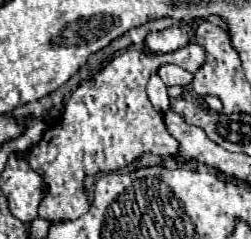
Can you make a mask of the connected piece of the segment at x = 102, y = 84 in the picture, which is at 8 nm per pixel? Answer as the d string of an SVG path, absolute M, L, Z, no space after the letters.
M190 41L172 53L146 53L138 49L126 49L116 55L104 69L94 77L80 83L72 93L66 109L50 129L44 131L44 137L34 145L26 161L32 171L44 177L48 183L48 195L40 203L40 217L48 221L78 219L90 209L90 203L84 193L84 177L110 173L124 169L136 161L142 153L152 153L158 157L170 157L178 153L178 141L168 133L164 125L164 115L156 111L146 94L146 85L150 75L160 69L160 65L174 63L190 73L194 73L206 59L200 43Z

